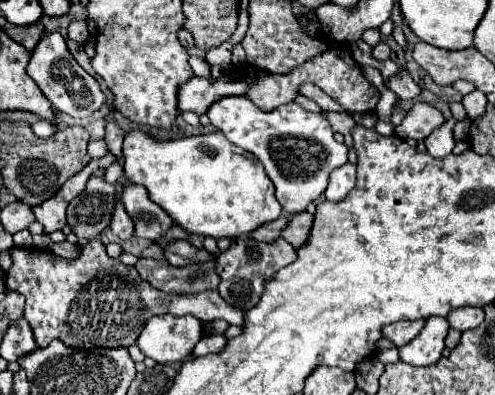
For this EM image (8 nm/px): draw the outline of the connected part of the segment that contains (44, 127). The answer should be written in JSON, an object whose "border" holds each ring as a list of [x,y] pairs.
{"border":[[[38,120],[38,122],[34,122],[34,124],[32,124],[32,130],[34,130],[34,134],[38,134],[38,136],[50,136],[50,134],[58,132],[58,128],[56,128],[54,124],[46,122],[46,120]]]}

